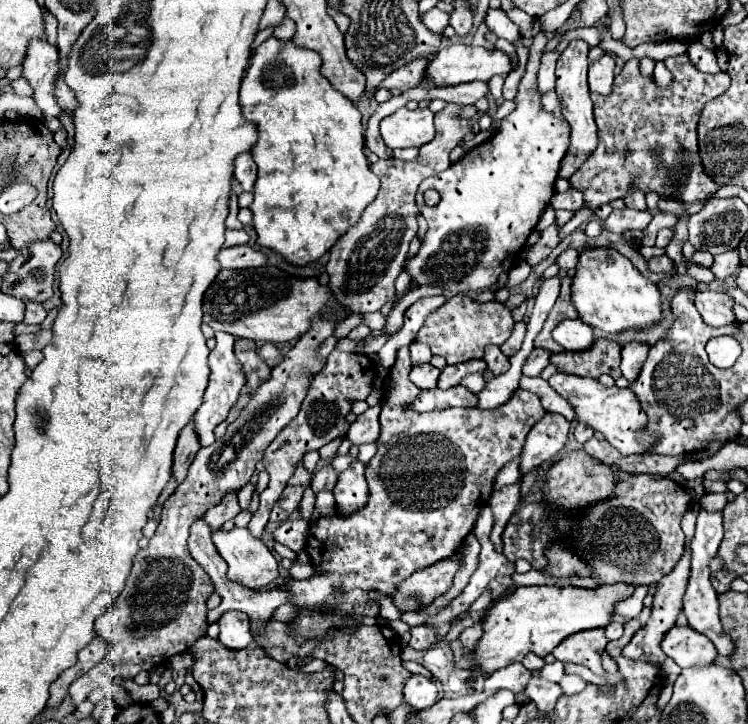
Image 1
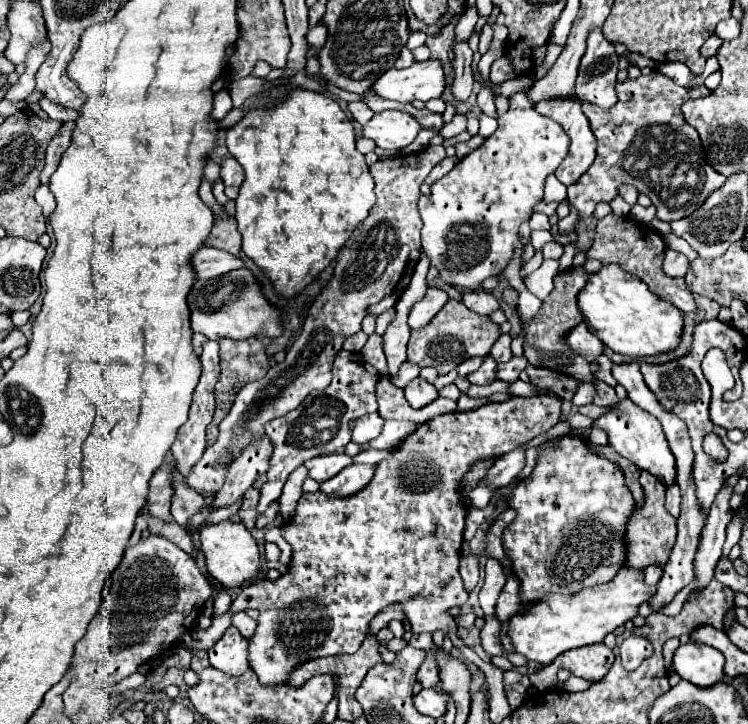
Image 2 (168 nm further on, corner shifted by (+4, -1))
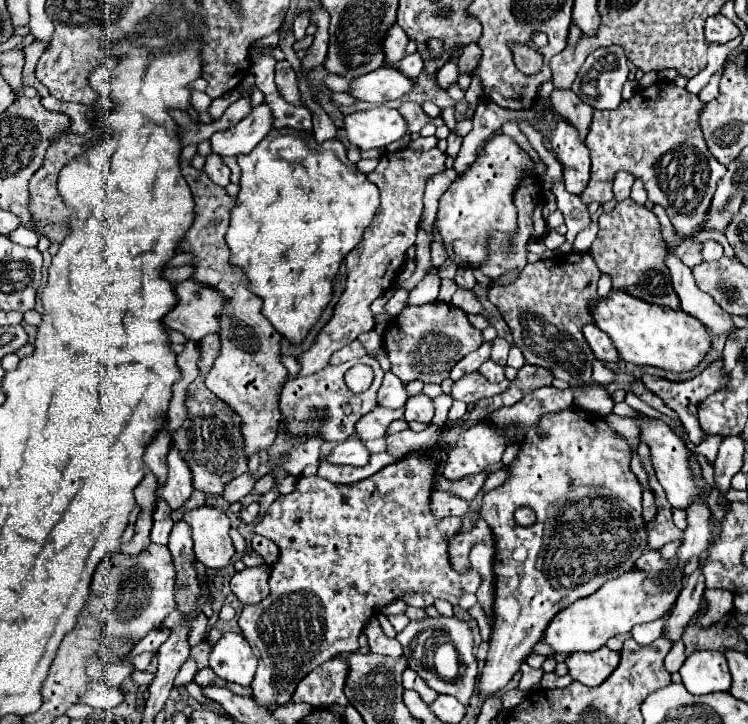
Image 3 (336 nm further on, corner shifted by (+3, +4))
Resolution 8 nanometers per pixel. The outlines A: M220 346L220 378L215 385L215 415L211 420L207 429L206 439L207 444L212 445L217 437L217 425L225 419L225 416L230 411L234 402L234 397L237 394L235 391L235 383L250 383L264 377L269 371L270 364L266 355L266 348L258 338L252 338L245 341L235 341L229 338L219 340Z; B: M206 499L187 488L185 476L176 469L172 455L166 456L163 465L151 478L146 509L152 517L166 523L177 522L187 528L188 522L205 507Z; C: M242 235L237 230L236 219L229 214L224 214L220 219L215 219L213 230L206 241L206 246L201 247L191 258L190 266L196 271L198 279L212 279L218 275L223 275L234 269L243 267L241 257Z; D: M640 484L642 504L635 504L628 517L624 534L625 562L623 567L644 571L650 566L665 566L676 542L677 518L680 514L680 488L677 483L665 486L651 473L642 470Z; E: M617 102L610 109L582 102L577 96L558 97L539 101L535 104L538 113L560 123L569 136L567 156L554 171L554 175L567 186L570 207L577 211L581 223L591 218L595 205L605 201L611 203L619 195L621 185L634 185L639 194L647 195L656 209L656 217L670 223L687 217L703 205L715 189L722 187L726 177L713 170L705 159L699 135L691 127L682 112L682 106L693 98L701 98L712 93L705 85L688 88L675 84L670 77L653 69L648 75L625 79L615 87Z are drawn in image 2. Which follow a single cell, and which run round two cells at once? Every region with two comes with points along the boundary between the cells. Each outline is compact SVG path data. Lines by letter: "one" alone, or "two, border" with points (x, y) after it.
A: one
B: two, border (177, 472), (172, 476), (174, 492), (169, 508), (173, 520)
C: two, border (206, 246), (222, 248), (240, 257)
D: two, border (667, 486), (664, 506), (676, 518)
E: two, border (582, 102), (582, 112), (595, 137), (595, 156), (582, 175), (573, 184), (567, 186)

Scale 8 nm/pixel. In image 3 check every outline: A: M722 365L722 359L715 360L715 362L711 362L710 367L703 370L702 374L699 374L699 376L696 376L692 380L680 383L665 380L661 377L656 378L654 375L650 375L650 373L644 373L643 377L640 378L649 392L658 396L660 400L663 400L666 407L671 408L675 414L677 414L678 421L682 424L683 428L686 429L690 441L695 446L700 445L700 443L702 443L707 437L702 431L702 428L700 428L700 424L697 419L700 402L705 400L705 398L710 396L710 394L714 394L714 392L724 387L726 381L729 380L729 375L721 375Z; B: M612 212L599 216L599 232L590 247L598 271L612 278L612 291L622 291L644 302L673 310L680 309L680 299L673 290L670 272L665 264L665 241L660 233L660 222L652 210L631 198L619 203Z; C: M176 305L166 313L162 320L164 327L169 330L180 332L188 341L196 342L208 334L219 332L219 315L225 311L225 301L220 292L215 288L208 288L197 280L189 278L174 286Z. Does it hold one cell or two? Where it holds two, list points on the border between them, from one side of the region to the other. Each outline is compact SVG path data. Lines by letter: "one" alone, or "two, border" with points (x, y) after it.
A: one
B: one
C: one

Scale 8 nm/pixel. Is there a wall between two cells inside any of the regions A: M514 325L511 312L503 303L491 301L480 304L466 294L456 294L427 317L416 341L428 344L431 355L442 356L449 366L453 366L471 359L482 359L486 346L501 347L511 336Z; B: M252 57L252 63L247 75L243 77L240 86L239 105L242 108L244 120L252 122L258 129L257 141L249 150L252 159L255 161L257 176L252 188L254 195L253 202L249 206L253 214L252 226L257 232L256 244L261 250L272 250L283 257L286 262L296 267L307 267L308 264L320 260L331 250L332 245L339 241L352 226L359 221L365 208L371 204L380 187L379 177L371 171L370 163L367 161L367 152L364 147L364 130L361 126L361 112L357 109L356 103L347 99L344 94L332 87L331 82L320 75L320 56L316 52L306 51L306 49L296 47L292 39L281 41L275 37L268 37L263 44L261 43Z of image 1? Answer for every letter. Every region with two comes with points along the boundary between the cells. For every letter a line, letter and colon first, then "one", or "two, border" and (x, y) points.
A: one
B: one

